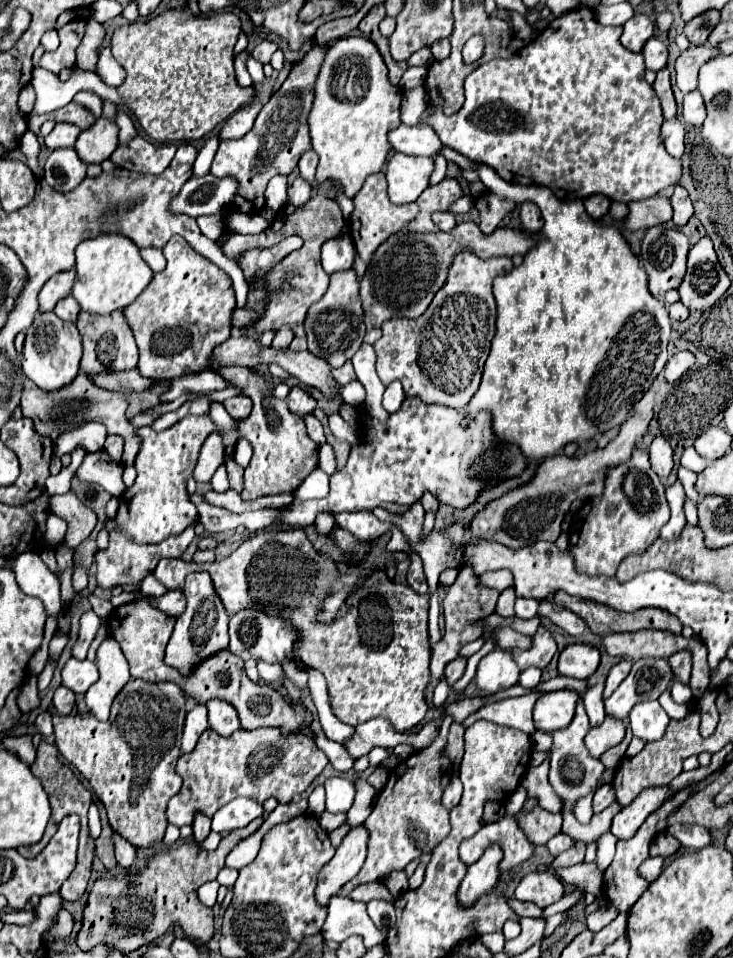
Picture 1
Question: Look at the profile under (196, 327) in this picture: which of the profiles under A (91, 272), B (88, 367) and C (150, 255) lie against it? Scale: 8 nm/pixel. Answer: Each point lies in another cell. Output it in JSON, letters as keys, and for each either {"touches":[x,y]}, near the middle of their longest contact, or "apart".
{"A":{"touches":[142,292]},"B":{"touches":[133,336]},"C":{"touches":[165,263]}}

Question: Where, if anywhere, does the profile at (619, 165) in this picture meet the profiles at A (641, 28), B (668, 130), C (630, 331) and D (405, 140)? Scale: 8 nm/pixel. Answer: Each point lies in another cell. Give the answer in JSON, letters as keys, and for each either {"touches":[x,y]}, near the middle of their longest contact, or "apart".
{"A":{"touches":[624,46]},"B":{"touches":[665,146]},"C":{"touches":[528,184]},"D":{"touches":[435,132]}}

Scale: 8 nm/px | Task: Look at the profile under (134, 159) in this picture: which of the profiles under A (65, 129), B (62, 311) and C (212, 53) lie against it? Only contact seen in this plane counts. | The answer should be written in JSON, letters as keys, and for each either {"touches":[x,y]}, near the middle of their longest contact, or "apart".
{"A":"apart","B":"apart","C":{"touches":[163,143]}}

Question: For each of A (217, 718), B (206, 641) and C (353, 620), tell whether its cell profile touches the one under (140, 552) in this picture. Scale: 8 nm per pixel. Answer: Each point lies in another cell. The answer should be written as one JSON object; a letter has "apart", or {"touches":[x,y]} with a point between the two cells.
{"A":"apart","B":"apart","C":{"touches":[164,558]}}

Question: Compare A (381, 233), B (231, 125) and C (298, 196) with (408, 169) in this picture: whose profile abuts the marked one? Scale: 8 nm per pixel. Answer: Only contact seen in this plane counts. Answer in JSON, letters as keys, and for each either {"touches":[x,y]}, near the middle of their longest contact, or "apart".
{"A":{"touches":[389,197]},"B":"apart","C":"apart"}

